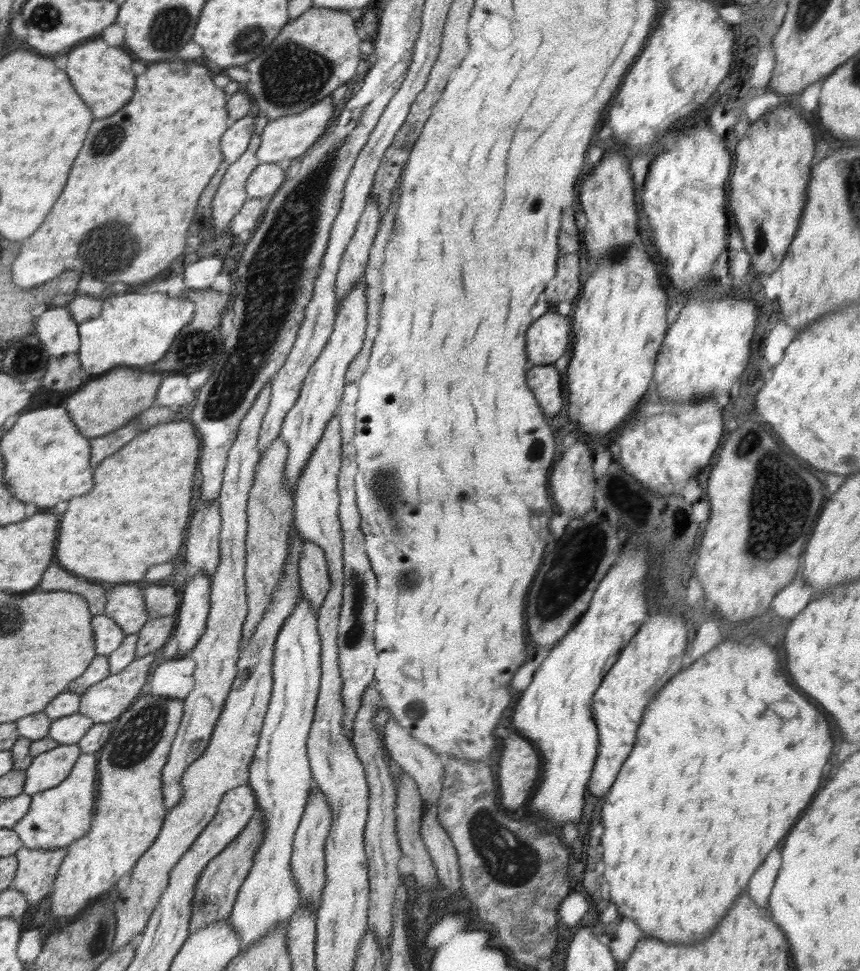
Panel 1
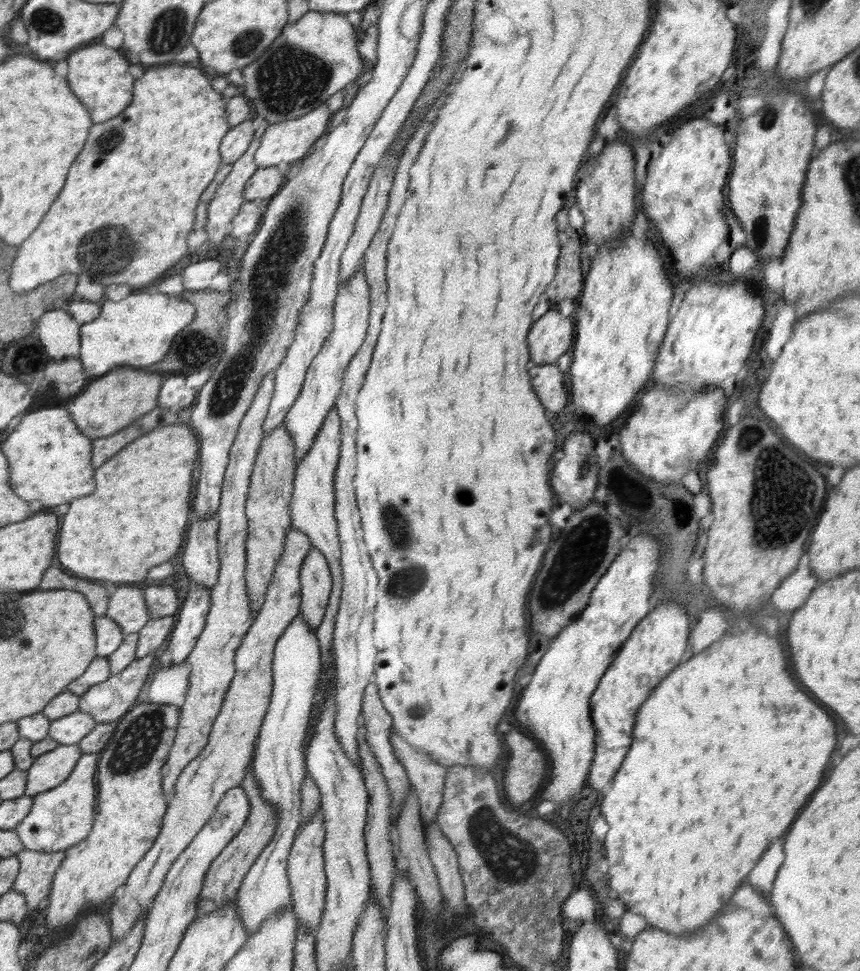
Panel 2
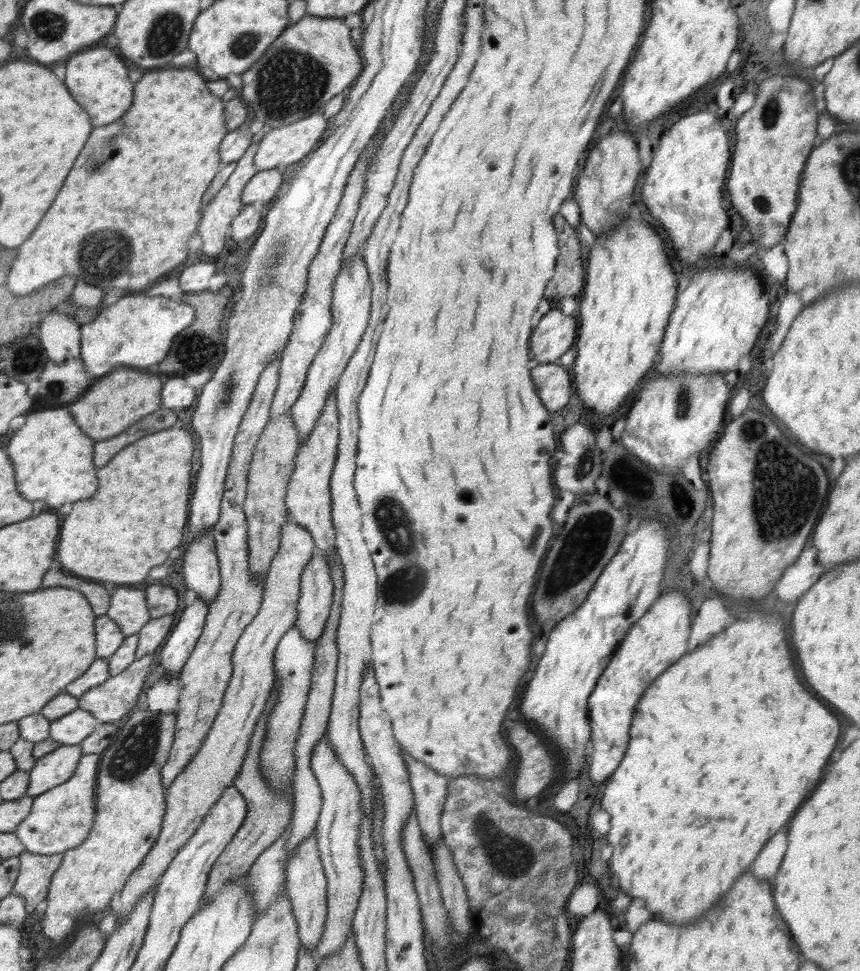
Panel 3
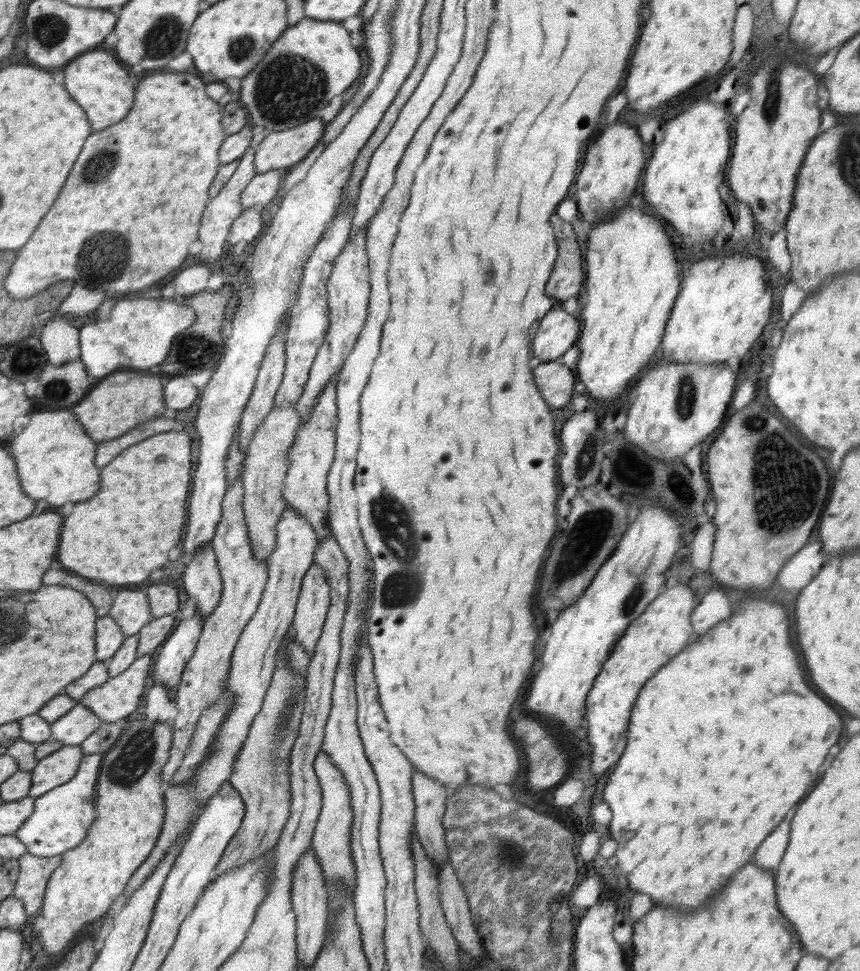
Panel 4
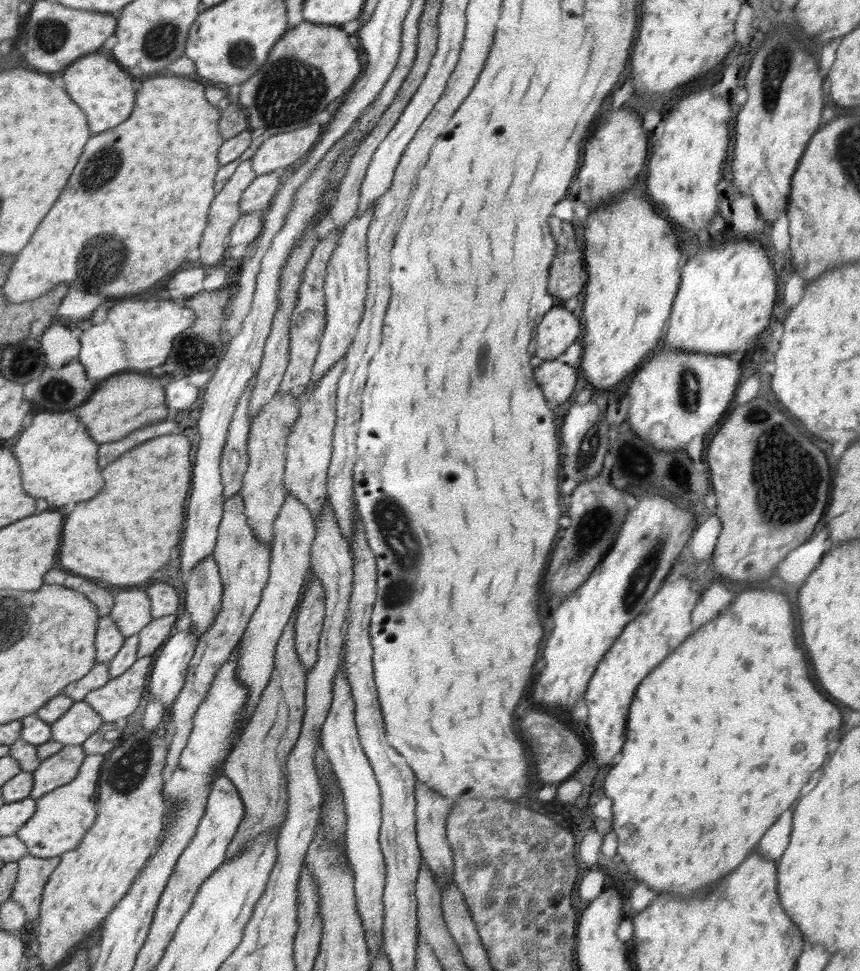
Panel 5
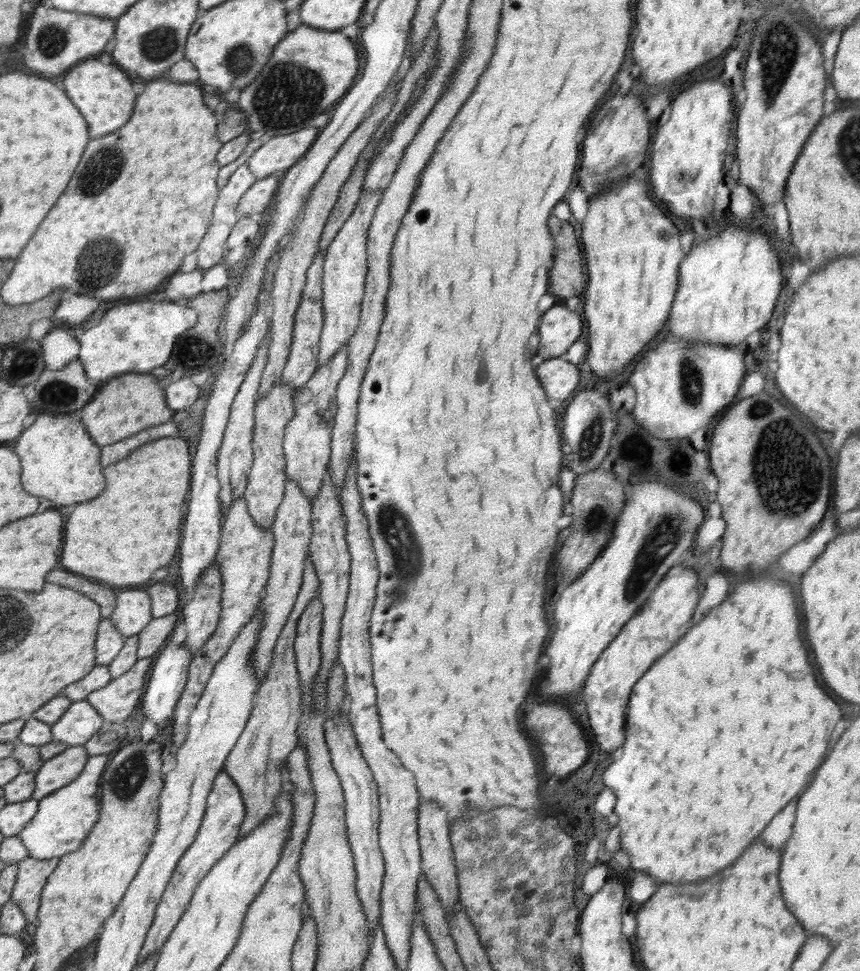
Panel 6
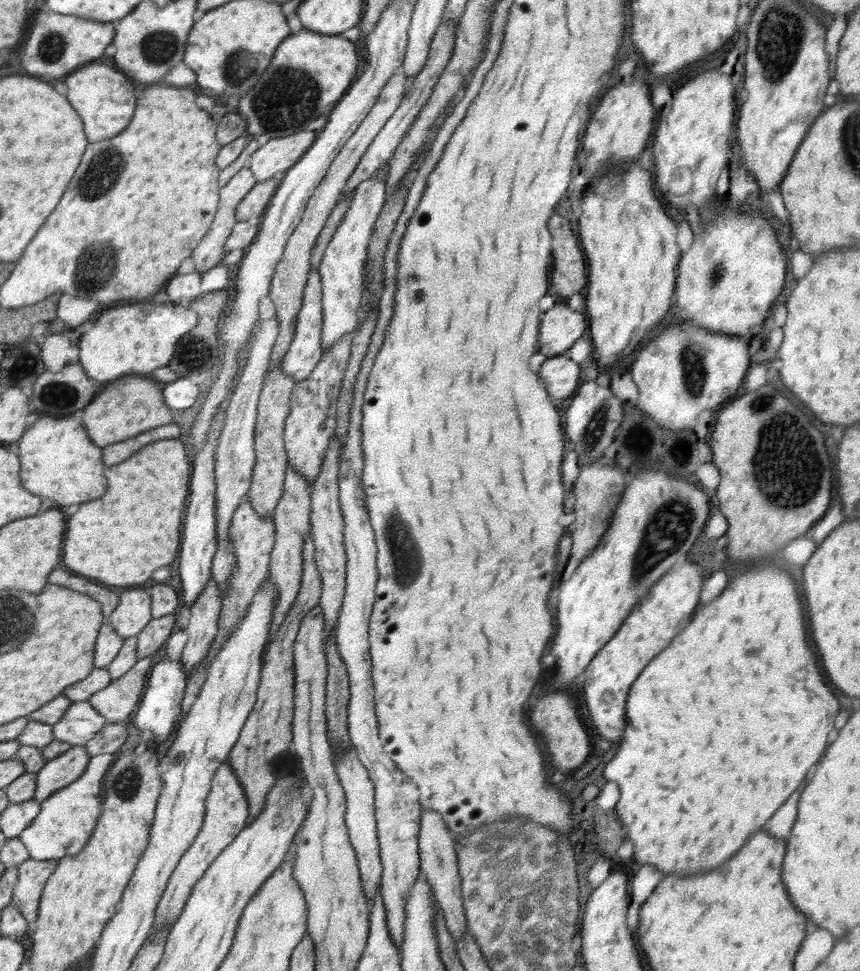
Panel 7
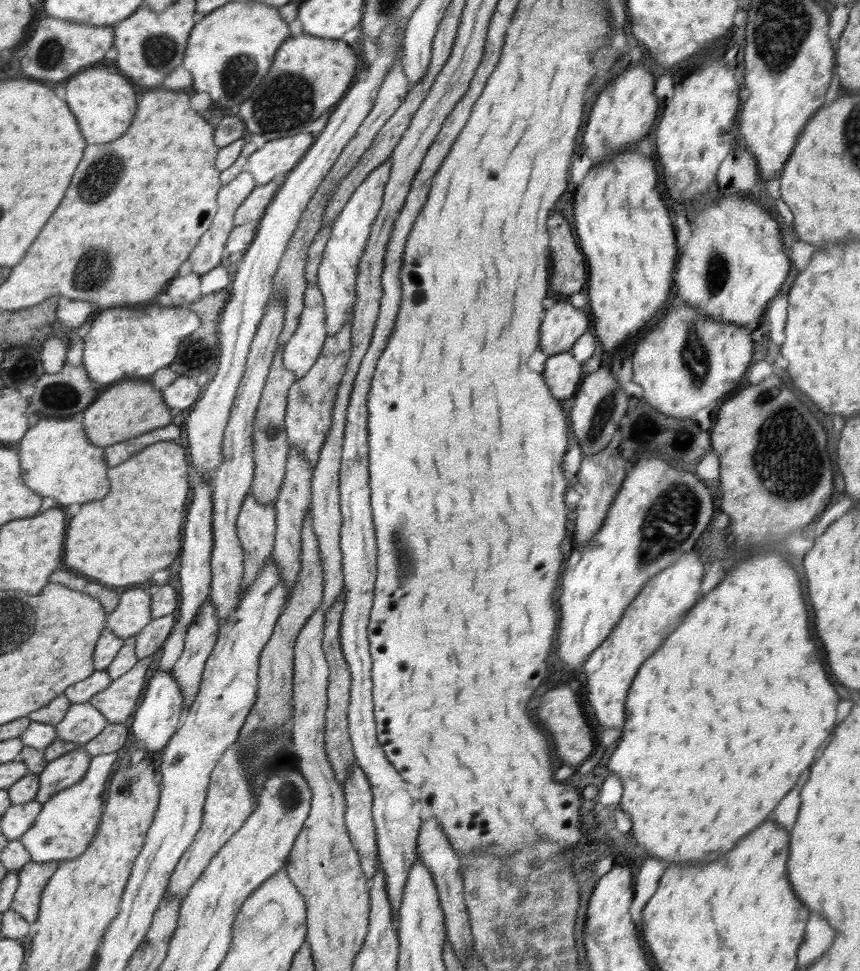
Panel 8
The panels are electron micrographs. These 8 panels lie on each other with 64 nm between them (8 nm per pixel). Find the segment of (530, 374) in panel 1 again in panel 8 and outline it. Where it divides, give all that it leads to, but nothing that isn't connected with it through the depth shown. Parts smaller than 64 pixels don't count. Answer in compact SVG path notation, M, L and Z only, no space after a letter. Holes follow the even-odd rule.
M564 351L548 358L542 373L551 395L560 401L579 390L583 368L569 351Z

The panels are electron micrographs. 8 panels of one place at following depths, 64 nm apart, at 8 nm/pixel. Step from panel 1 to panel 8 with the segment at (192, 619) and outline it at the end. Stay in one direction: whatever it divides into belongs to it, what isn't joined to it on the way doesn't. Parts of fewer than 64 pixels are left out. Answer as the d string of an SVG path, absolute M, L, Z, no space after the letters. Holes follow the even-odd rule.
M172 669L170 671L156 671L152 680L148 682L146 696L136 710L131 729L138 741L138 748L144 748L146 754L152 756L155 752L163 750L170 737L179 729L183 717L183 694L177 683Z

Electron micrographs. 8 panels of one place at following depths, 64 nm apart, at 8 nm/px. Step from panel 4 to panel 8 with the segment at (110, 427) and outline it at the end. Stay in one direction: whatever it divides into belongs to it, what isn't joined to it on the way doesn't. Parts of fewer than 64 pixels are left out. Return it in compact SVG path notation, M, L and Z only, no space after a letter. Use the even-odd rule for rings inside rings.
M126 380L126 382L116 382L116 386L108 388L104 394L100 394L100 402L92 402L84 410L84 426L88 426L88 438L92 438L92 443L96 446L109 447L118 445L119 442L139 437L142 433L150 433L154 428L168 426L172 420L170 416L171 408L164 404L160 390L154 390L146 382L138 380ZM100 412L100 420L98 420Z

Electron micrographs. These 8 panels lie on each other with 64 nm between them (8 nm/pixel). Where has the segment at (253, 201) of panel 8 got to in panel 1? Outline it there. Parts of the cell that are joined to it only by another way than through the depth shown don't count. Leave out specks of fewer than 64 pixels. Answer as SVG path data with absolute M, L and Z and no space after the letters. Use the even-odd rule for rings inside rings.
M259 163L247 178L247 198L272 196L284 184L286 174L279 163Z

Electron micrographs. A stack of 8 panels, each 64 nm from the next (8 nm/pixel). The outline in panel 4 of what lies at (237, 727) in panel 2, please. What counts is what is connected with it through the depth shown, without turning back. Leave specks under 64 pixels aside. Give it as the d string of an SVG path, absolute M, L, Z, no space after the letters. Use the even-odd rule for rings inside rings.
M286 506L279 520L276 525L276 548L267 560L268 578L258 610L245 626L231 656L231 667L226 683L227 690L235 694L235 701L215 734L211 753L203 760L199 769L195 770L194 780L185 785L165 786L165 817L161 833L150 856L139 866L126 886L124 892L126 899L145 884L169 848L181 840L185 832L191 828L191 824L195 824L199 817L197 812L200 810L201 814L221 784L232 777L237 754L248 736L252 722L260 712L266 691L271 685L271 678L276 668L277 651L282 639L292 628L301 582L314 564L314 554L318 545L316 533L308 523L308 519L304 518L304 515L298 515L292 507Z

